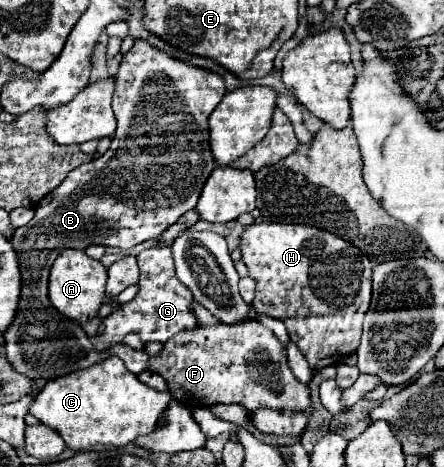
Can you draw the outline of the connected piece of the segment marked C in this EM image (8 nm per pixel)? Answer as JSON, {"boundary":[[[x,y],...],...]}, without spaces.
{"boundary":[[[111,355],[97,365],[47,381],[31,403],[29,413],[43,425],[55,429],[67,447],[73,451],[85,451],[93,445],[123,447],[139,435],[149,435],[157,427],[169,401],[169,393],[149,389],[119,357]]]}

